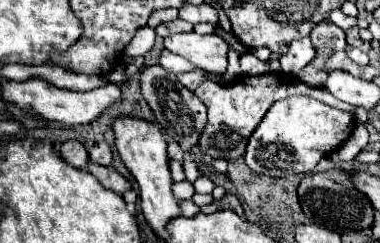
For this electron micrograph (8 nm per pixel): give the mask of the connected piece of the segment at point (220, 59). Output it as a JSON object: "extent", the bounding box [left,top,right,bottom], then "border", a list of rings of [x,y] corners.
{"extent":[165,33,227,73],"border":[[[175,33],[165,37],[165,49],[189,59],[193,65],[207,73],[225,73],[227,69],[227,41],[219,35]]]}

